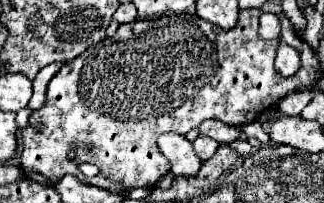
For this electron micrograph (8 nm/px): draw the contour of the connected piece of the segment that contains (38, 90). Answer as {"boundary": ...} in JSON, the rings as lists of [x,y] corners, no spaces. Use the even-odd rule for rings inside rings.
{"boundary":[[[55,62],[55,64],[49,64],[49,66],[45,66],[43,70],[39,70],[39,74],[35,76],[35,80],[33,80],[33,96],[31,96],[31,100],[29,100],[29,108],[33,108],[33,110],[37,110],[39,106],[43,106],[43,102],[45,102],[45,90],[47,90],[47,84],[49,84],[49,80],[63,68],[65,64],[59,64],[59,62]]]}

